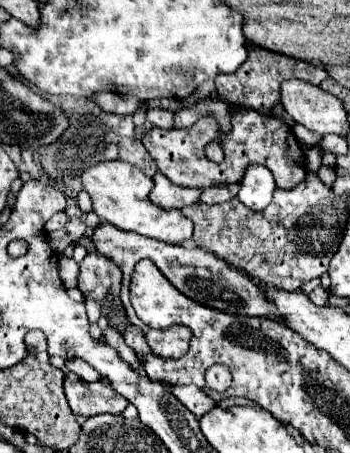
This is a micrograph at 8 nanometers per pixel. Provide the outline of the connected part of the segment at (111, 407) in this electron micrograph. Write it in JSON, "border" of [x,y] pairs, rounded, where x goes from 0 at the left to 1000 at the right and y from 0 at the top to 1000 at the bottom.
{"border":[[[214,823],[186,832],[186,872],[214,916],[266,921],[289,912],[340,916],[357,907],[363,890],[357,876],[323,868],[323,854],[300,845],[237,845]]]}

